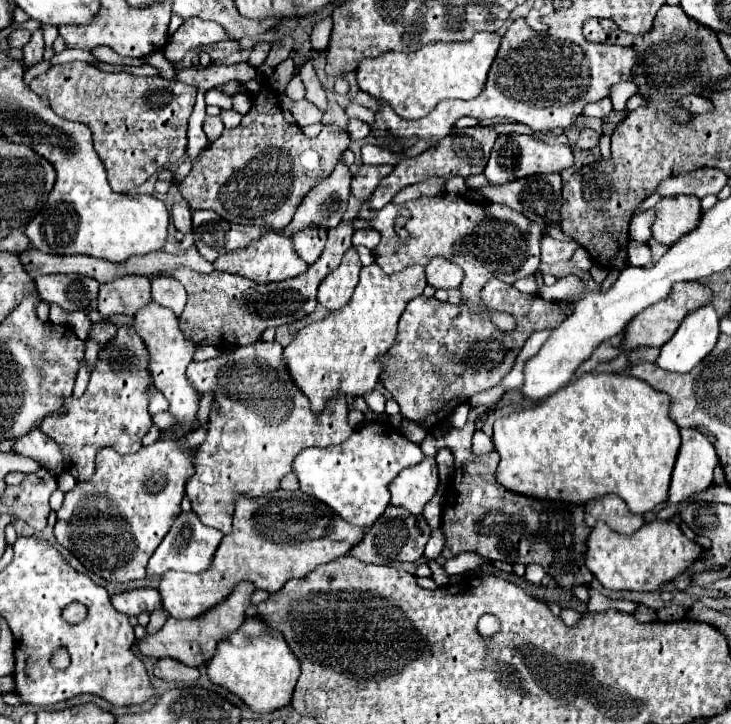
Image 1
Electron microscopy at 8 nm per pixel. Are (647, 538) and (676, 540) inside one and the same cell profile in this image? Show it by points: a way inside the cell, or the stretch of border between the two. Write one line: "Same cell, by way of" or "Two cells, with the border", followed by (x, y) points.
Same cell, by way of (668, 529)

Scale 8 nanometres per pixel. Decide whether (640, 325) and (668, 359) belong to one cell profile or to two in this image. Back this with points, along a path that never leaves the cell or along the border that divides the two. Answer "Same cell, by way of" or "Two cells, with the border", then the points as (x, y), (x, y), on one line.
Two cells, with the border (660, 348), (675, 335), (680, 323), (692, 311), (698, 310), (703, 306), (712, 305)

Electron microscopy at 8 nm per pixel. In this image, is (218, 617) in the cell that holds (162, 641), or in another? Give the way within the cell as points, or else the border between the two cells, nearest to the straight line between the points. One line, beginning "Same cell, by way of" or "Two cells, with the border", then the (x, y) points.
Same cell, by way of (197, 639)

